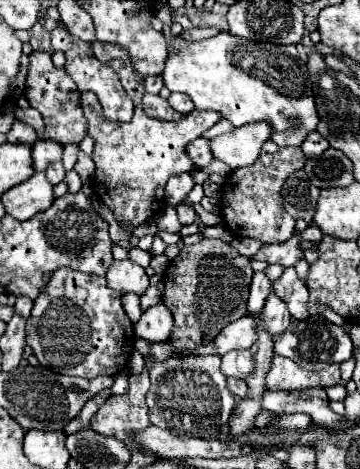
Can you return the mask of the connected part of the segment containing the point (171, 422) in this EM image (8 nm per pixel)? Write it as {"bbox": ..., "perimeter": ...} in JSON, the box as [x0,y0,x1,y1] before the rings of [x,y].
{"bbox":[134,339,236,439],"perimeter":[[[136,339],[134,349],[144,357],[150,373],[150,391],[146,397],[150,423],[162,429],[172,429],[172,433],[184,433],[188,437],[216,439],[220,427],[228,423],[230,413],[236,407],[234,397],[226,387],[226,377],[220,373],[218,355],[188,355],[170,357],[168,361],[148,361],[148,343]]]}

